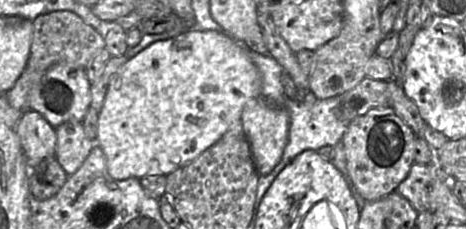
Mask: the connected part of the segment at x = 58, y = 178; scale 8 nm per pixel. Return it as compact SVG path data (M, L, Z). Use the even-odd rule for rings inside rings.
M55 155L29 168L29 193L38 201L53 197L63 187L68 175Z

